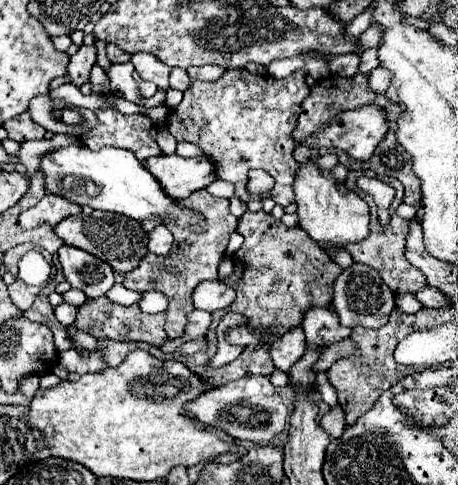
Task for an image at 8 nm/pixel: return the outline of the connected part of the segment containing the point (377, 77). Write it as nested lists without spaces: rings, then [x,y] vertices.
[[[375,68],[375,70],[371,72],[371,78],[369,78],[369,88],[371,88],[373,92],[385,94],[389,86],[391,86],[391,72],[387,72],[385,68]]]

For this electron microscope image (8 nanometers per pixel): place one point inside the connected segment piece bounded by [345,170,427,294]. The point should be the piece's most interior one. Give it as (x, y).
(383, 249)

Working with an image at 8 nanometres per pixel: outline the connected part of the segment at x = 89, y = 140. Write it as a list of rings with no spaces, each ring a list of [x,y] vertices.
[[[99,110],[97,118],[99,126],[93,132],[81,136],[81,142],[91,150],[99,150],[105,146],[125,148],[133,152],[141,162],[161,154],[155,142],[157,126],[149,118],[143,118],[139,114],[125,116],[113,110]]]

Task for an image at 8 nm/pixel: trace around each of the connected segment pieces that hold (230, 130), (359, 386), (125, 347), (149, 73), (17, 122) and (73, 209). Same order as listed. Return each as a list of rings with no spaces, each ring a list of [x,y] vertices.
[[[241,68],[225,70],[223,76],[213,82],[191,78],[191,86],[183,92],[181,104],[169,110],[167,128],[177,142],[191,142],[203,148],[205,156],[215,164],[217,178],[231,182],[235,186],[235,196],[243,202],[257,200],[257,196],[245,190],[247,172],[251,168],[263,168],[269,172],[275,178],[275,188],[265,194],[269,194],[275,204],[285,208],[293,204],[293,178],[297,162],[293,158],[295,140],[291,132],[297,124],[301,102],[309,94],[305,76],[307,74],[303,70],[297,70],[289,78],[273,78],[269,74],[249,74]]]
[[[395,308],[389,316],[389,322],[379,328],[379,330],[367,330],[367,328],[353,328],[351,340],[355,340],[355,346],[359,346],[359,352],[355,356],[345,356],[343,360],[337,360],[329,370],[327,370],[327,380],[329,384],[337,390],[339,396],[339,406],[345,412],[347,424],[355,424],[359,416],[363,416],[367,410],[373,408],[377,398],[389,390],[393,384],[397,384],[403,376],[399,376],[399,364],[393,358],[393,350],[399,344],[401,338],[405,338],[409,332],[417,328],[431,326],[431,320],[423,316],[421,312],[415,316],[403,316],[399,320],[399,310]]]
[[[99,340],[99,350],[105,352],[105,358],[107,358],[109,366],[119,366],[125,356],[137,349],[149,350],[149,352],[151,352],[155,358],[159,358],[159,360],[163,360],[163,356],[165,356],[161,350],[157,350],[156,347],[152,345],[149,346],[149,344],[145,342]]]
[[[135,52],[131,56],[131,64],[139,72],[141,80],[155,82],[159,90],[169,90],[169,72],[171,72],[171,68],[167,68],[167,64],[155,60],[155,56],[145,54],[145,52]]]
[[[23,112],[7,122],[3,122],[3,128],[9,132],[9,138],[15,142],[25,142],[25,140],[41,140],[45,134],[45,128],[35,124],[31,120],[29,112]]]
[[[47,194],[43,196],[43,200],[39,204],[35,204],[33,208],[21,212],[19,216],[19,226],[23,230],[31,230],[39,224],[49,224],[53,228],[53,224],[59,224],[59,220],[65,220],[67,216],[75,216],[81,214],[81,206],[73,204],[61,196],[53,196]]]

